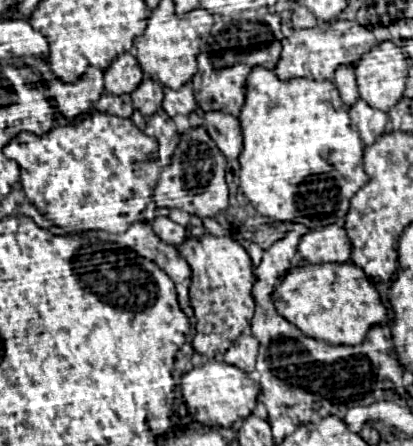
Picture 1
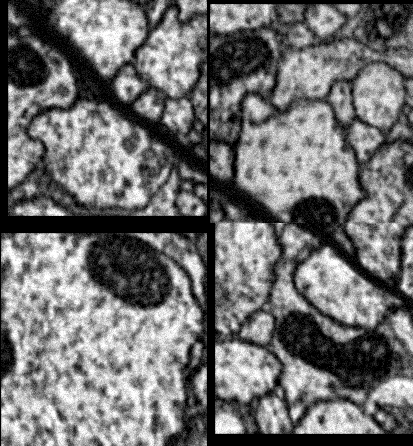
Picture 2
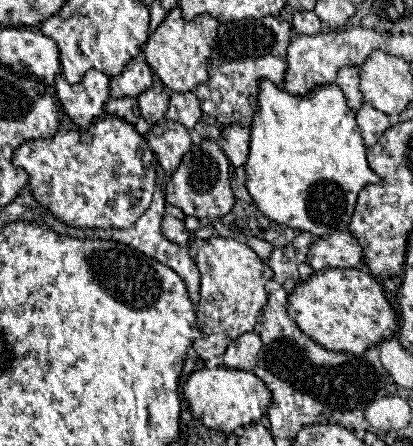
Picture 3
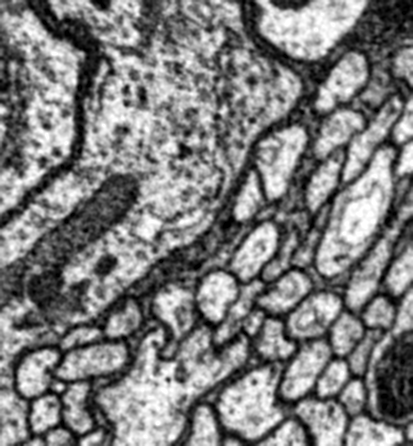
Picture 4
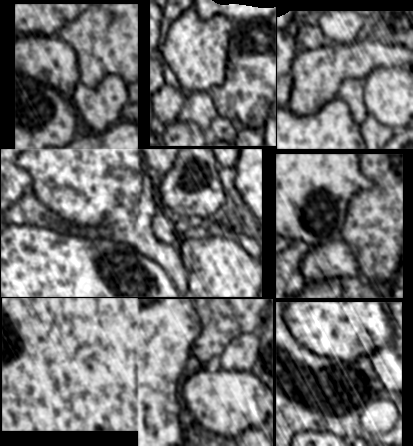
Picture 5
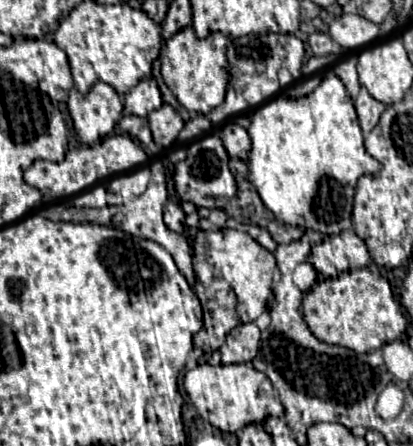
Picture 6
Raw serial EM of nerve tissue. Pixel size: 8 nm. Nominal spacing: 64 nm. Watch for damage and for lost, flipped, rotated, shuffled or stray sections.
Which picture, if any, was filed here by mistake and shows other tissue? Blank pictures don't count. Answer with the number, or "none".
4

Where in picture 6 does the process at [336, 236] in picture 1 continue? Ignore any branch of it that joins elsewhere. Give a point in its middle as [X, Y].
[347, 252]

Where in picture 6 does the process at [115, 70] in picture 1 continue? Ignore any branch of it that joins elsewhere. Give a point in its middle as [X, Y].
[147, 97]

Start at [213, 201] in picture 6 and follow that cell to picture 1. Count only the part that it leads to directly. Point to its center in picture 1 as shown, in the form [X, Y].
[196, 182]

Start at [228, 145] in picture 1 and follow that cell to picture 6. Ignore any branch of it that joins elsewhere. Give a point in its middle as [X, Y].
[235, 138]

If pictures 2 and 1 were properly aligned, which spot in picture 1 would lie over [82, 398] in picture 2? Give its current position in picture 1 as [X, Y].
[77, 396]

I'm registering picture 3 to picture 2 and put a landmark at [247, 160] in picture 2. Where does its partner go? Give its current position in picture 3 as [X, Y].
[259, 133]

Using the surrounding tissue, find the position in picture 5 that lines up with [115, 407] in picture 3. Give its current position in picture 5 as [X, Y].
[117, 392]

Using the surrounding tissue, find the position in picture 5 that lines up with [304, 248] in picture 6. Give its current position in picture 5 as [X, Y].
[297, 261]

